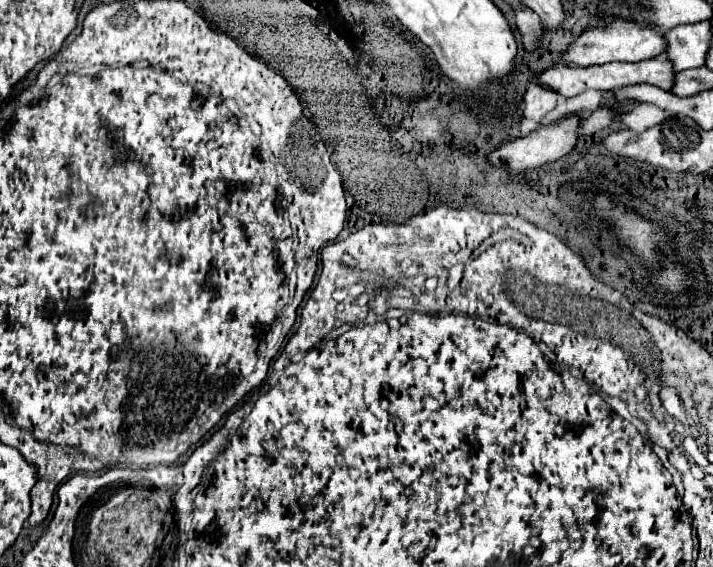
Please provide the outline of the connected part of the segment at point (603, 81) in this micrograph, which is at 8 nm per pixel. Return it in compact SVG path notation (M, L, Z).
M655 57L655 59L647 59L647 61L639 61L639 63L623 63L623 61L615 61L615 63L605 63L605 65L591 65L591 67L571 67L571 65L553 65L549 69L545 69L543 73L537 75L537 83L541 87L547 87L555 93L559 93L561 97L575 97L581 95L587 89L597 89L597 91L613 91L619 87L627 87L627 85L639 85L639 83L649 83L661 89L669 89L673 85L673 69L671 63L663 57Z

